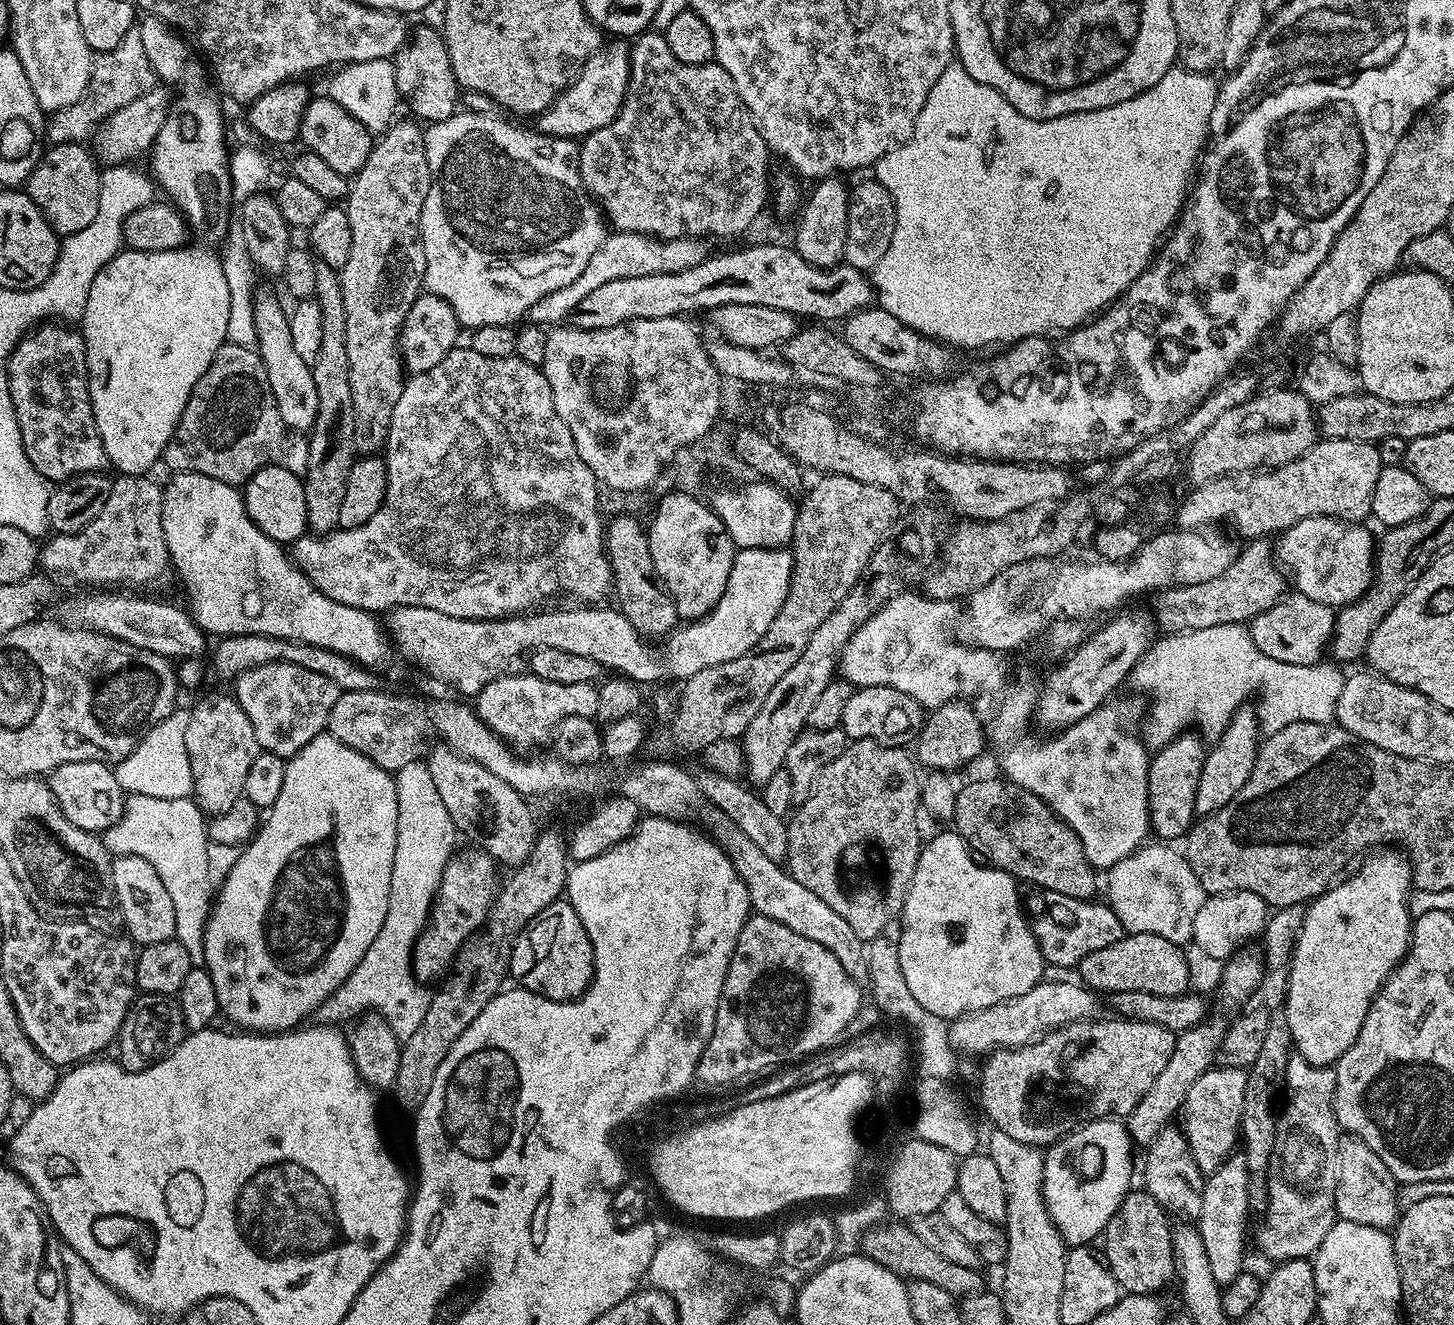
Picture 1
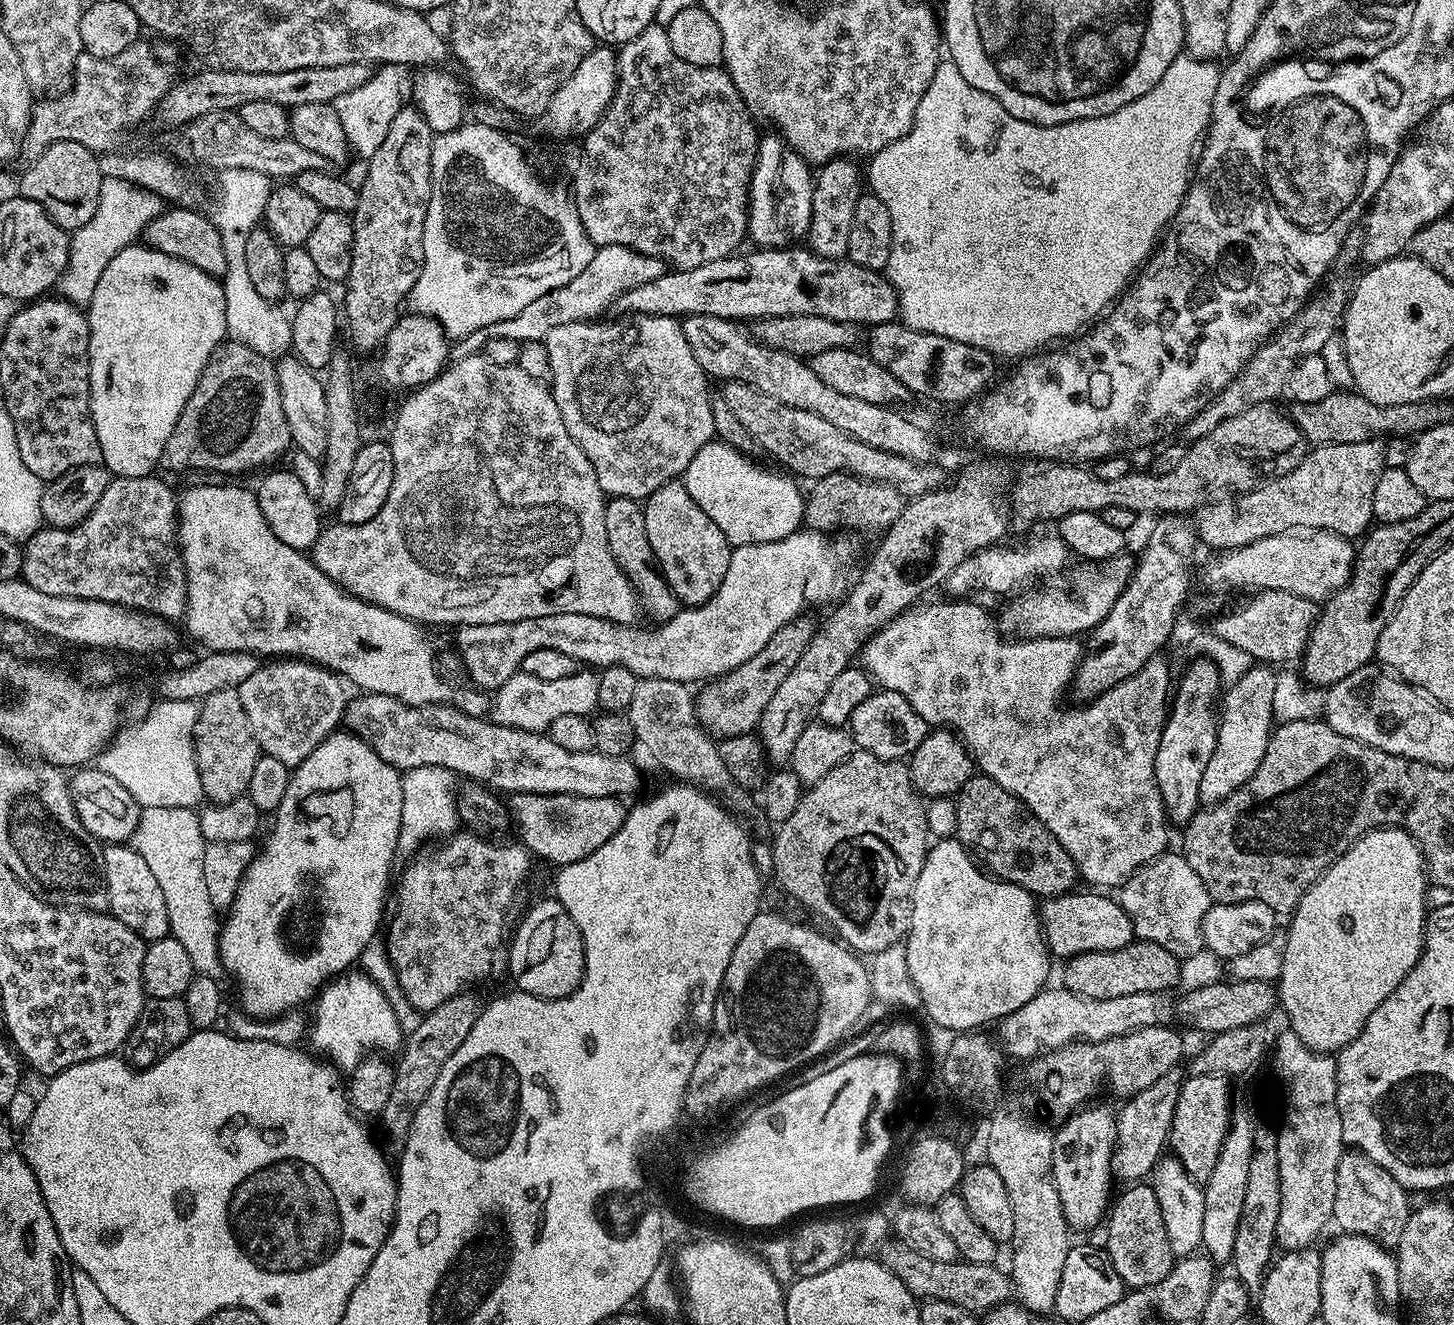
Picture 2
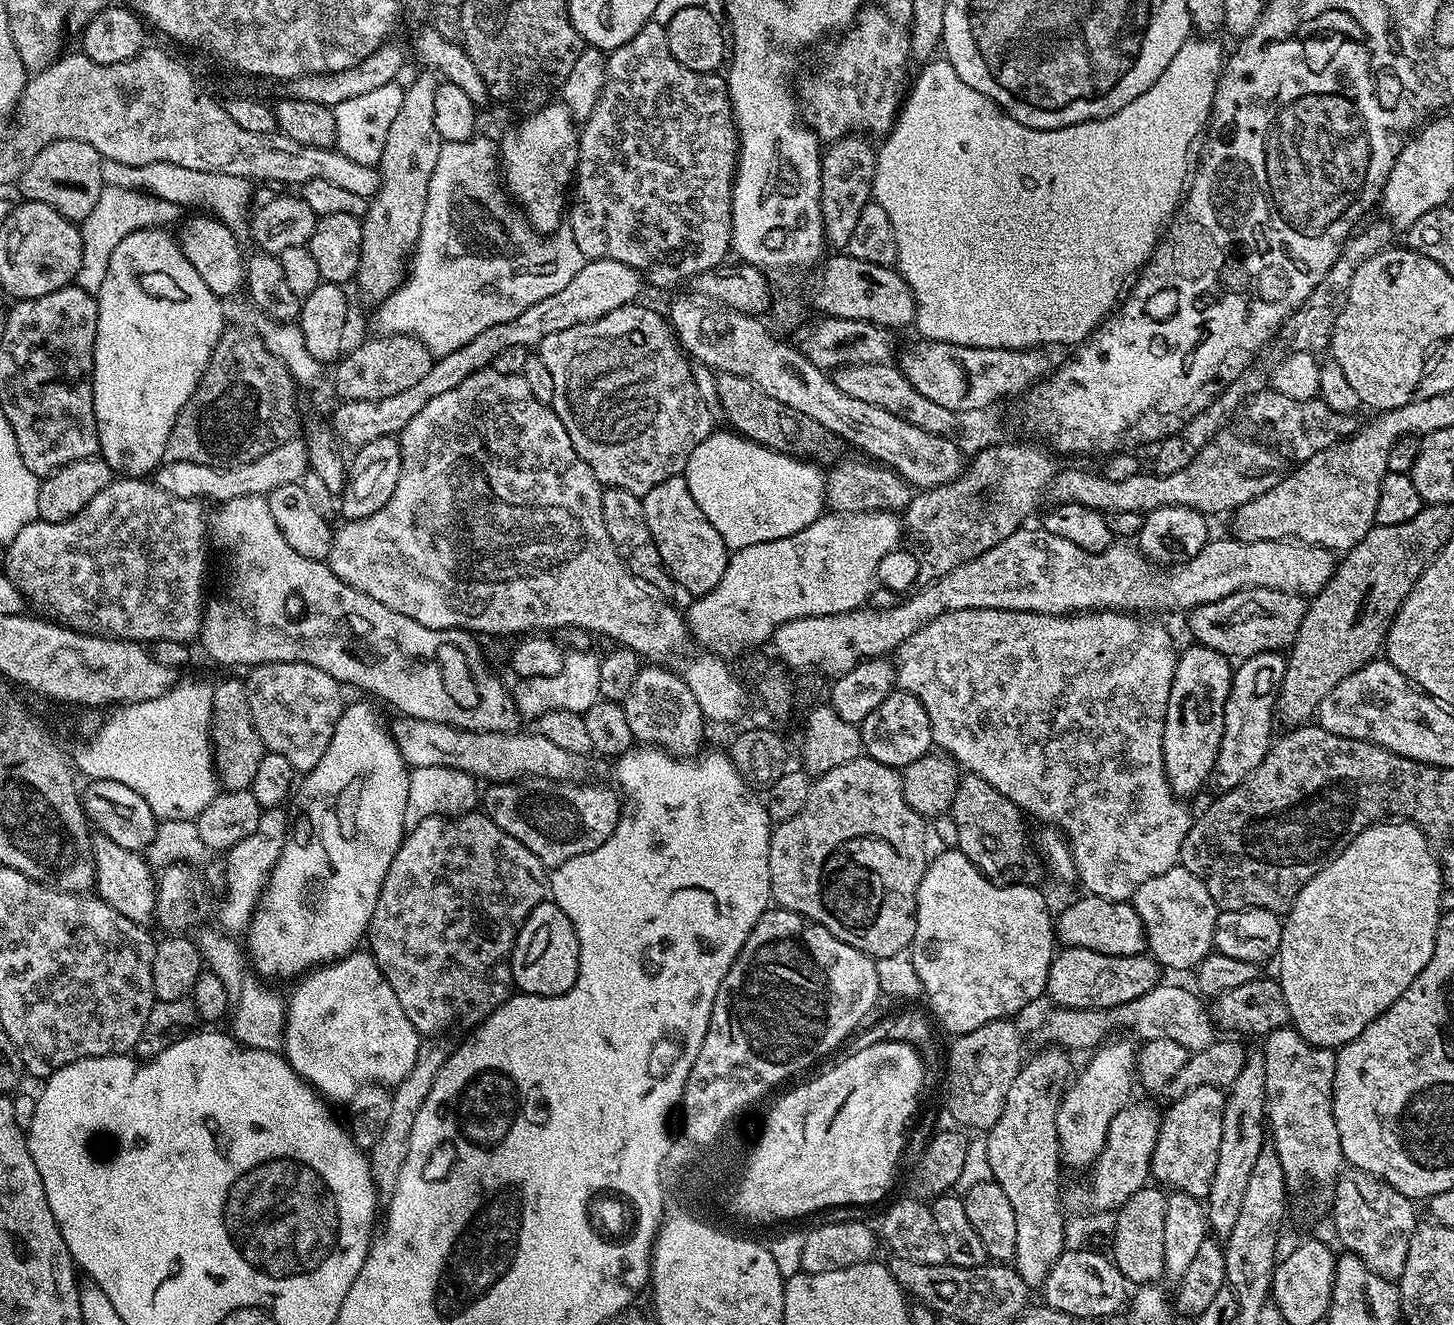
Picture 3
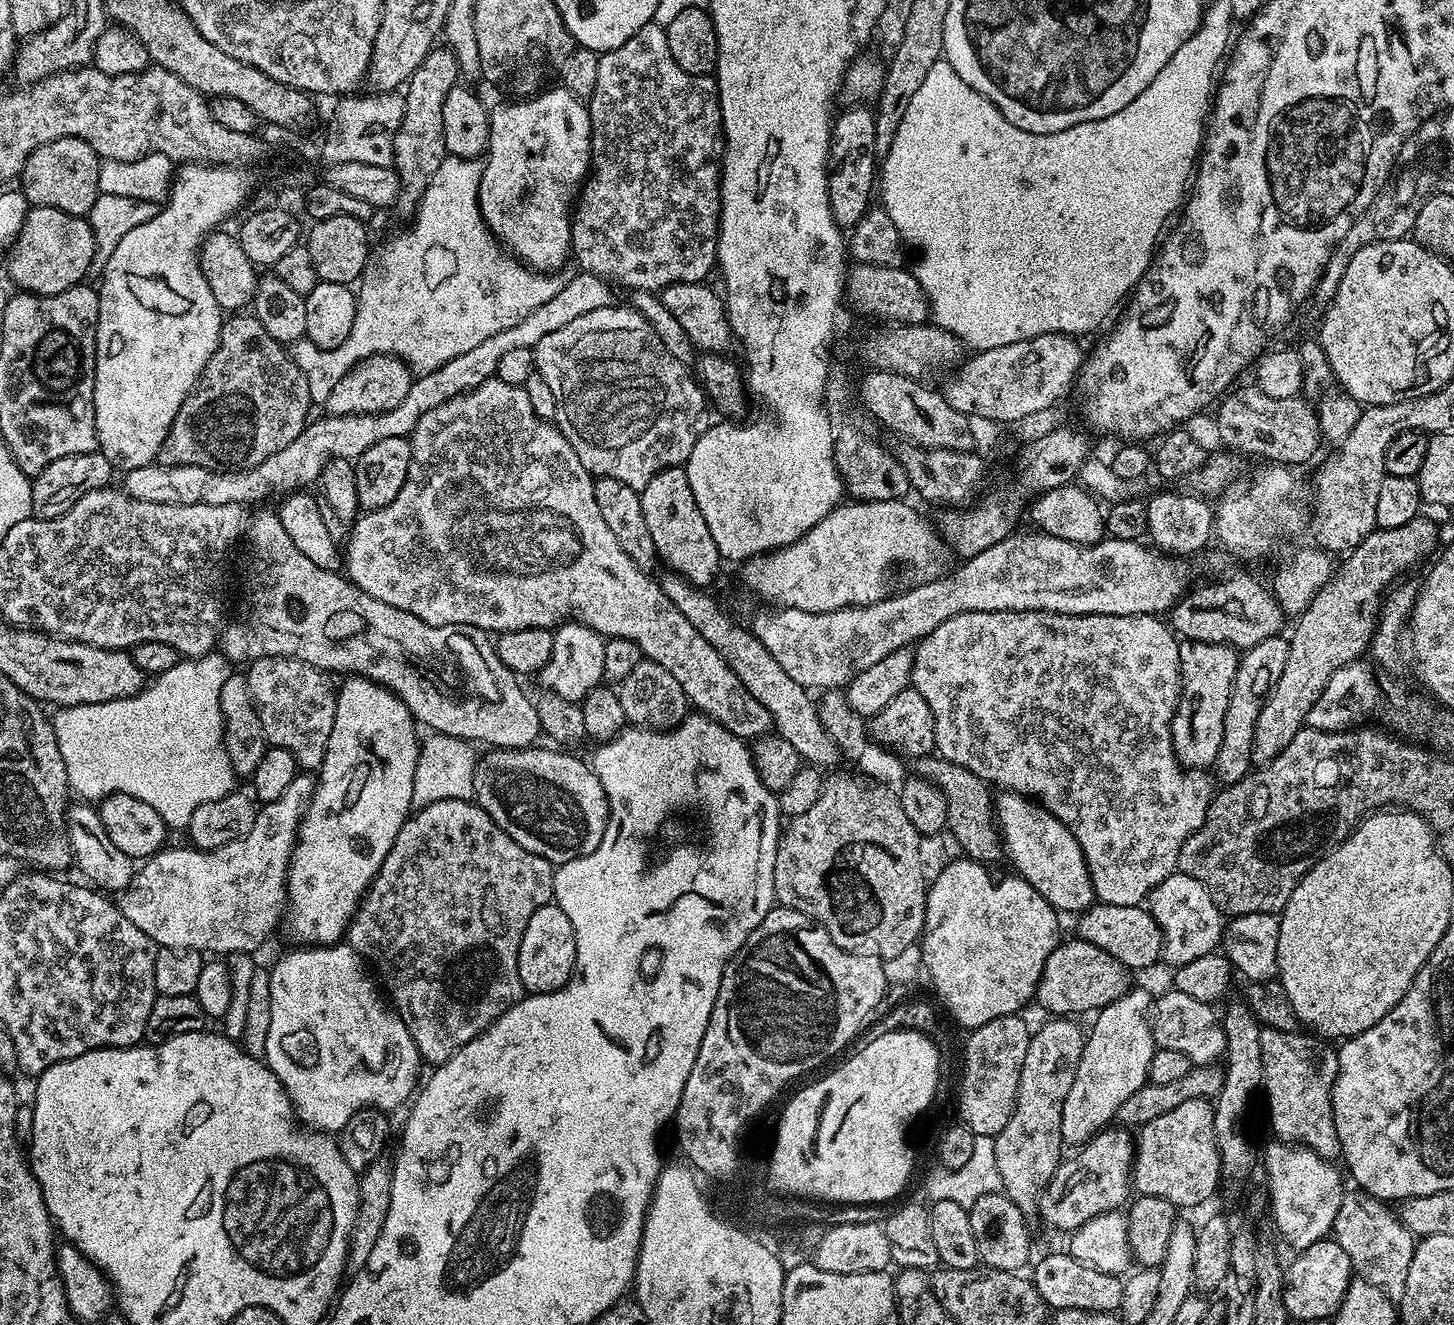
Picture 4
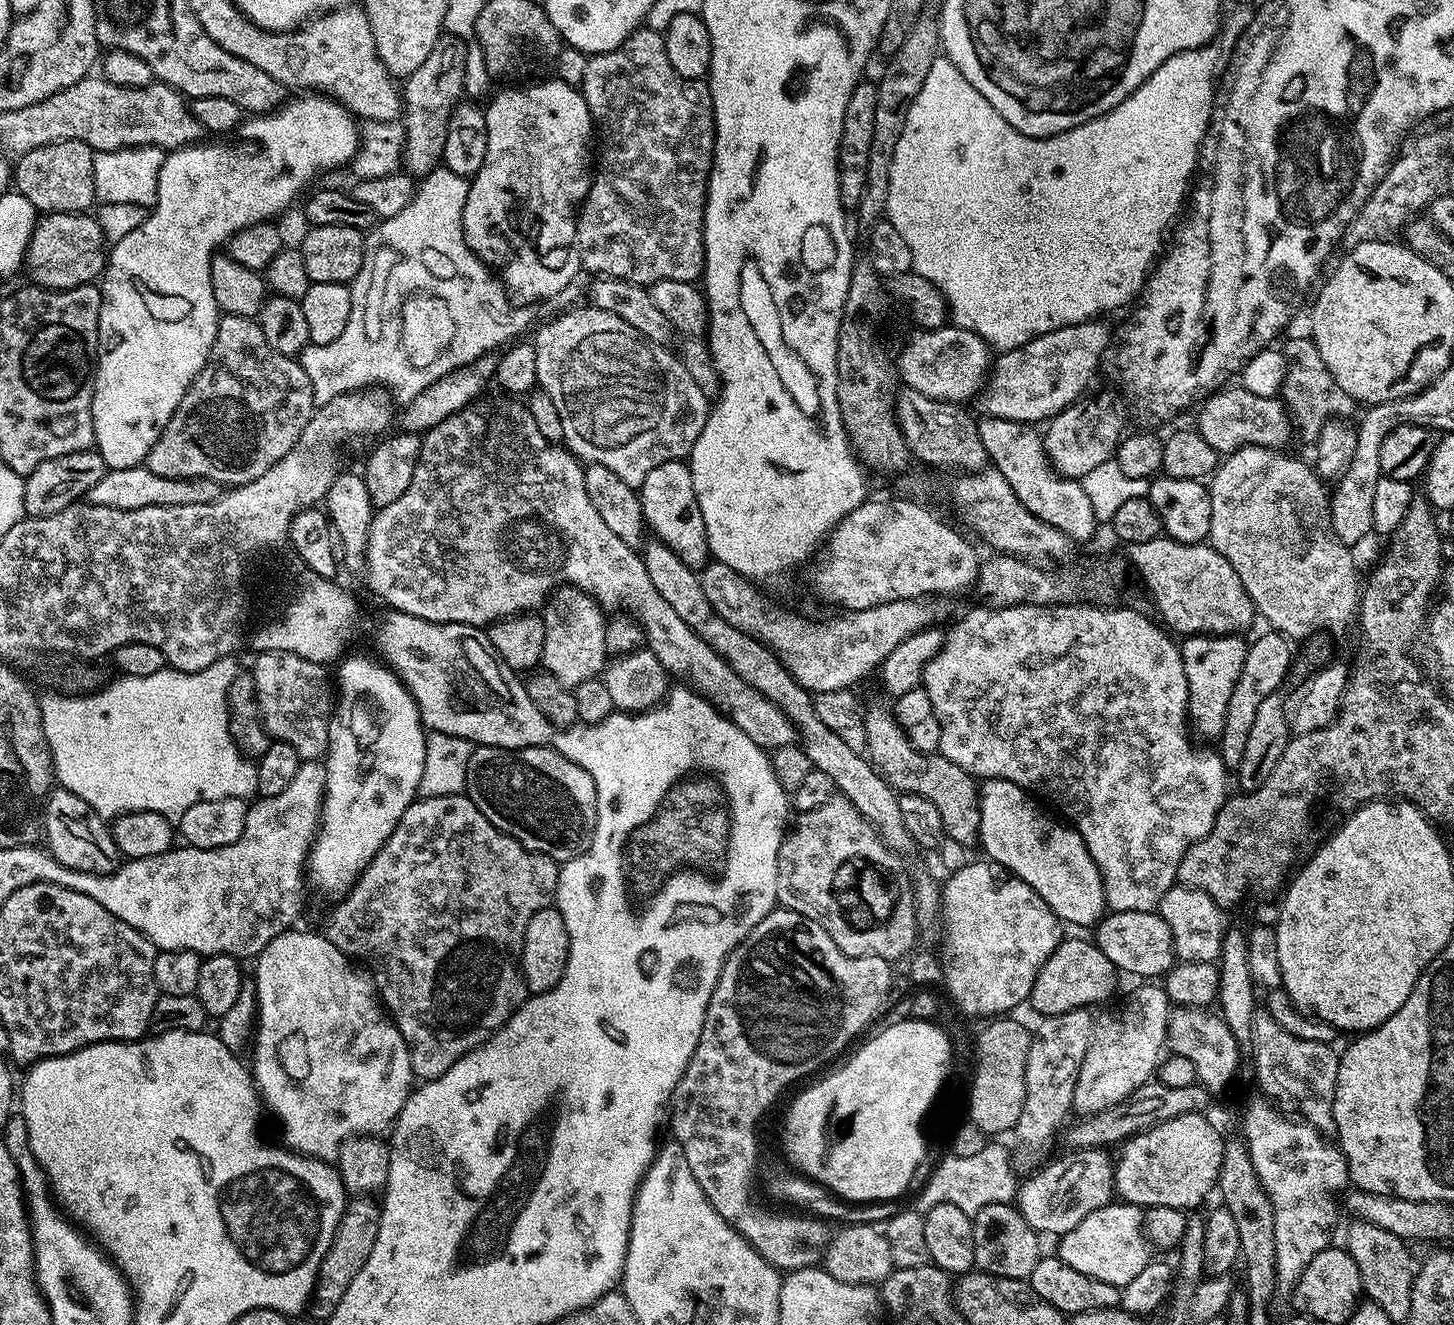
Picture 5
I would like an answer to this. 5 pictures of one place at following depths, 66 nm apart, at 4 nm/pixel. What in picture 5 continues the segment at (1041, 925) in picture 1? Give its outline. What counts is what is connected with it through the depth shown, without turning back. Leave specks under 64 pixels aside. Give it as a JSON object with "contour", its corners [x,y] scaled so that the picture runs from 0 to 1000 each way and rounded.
{"contour":[[[763,688],[757,693],[756,697],[753,698],[753,703],[753,712],[771,734],[776,734],[779,737],[787,737],[784,738],[800,738],[806,731],[807,716],[805,699],[802,699],[801,694],[794,688]]]}

